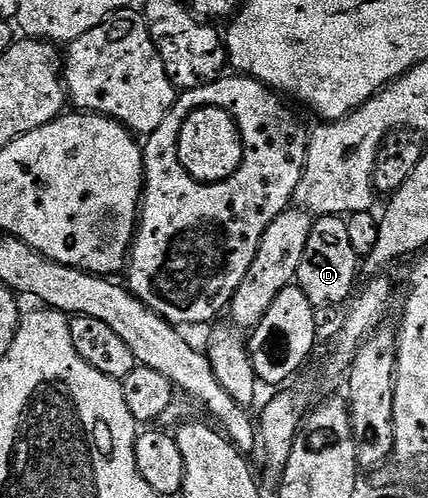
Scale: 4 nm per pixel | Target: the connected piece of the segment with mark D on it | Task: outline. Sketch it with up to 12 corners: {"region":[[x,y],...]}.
{"region":[[315,218],[296,280],[316,309],[355,294],[346,219]]}

